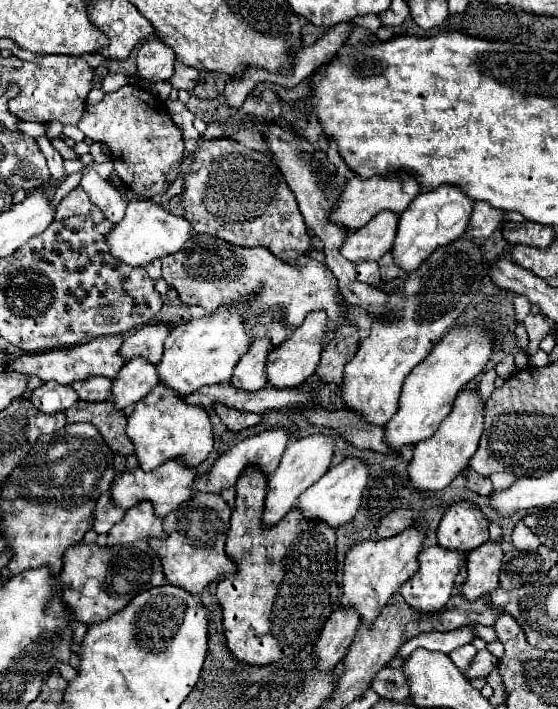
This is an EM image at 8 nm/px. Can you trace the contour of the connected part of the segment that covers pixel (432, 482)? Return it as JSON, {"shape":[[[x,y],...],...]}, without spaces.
{"shape":[[[461,391],[453,401],[451,413],[441,421],[439,429],[431,439],[419,441],[413,449],[413,459],[407,467],[411,487],[417,491],[439,491],[445,489],[469,463],[477,451],[479,437],[483,433],[485,403],[479,399],[477,391]]]}

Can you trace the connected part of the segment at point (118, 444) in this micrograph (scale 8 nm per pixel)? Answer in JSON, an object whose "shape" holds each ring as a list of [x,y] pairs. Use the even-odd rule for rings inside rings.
{"shape":[[[77,401],[73,407],[65,411],[67,423],[91,423],[97,427],[105,443],[115,455],[133,455],[131,441],[125,435],[127,417],[123,411],[115,411],[115,405],[111,401],[103,403],[83,403]]]}

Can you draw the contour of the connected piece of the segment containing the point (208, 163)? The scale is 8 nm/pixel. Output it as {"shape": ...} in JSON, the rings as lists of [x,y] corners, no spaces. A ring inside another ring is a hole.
{"shape":[[[211,139],[211,141],[203,141],[197,147],[191,169],[183,175],[181,199],[185,205],[183,217],[191,221],[195,233],[209,233],[219,239],[225,239],[227,243],[245,245],[245,247],[263,245],[273,255],[281,257],[287,263],[295,263],[297,257],[305,255],[311,249],[311,235],[305,227],[295,195],[287,187],[287,181],[279,171],[279,167],[265,155],[251,151],[233,139]]]}

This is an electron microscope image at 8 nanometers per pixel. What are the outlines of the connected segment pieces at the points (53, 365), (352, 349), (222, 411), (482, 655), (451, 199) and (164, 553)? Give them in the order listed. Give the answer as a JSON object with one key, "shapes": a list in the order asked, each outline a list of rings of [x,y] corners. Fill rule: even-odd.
{"shapes":[[[[99,337],[99,339],[91,339],[89,343],[81,343],[75,347],[63,347],[63,349],[51,349],[51,351],[43,351],[43,353],[31,353],[31,355],[21,355],[13,361],[7,361],[3,367],[7,371],[13,373],[21,373],[21,375],[35,375],[39,377],[43,383],[47,381],[57,381],[61,385],[69,385],[73,381],[83,381],[89,377],[109,377],[113,379],[119,373],[119,367],[123,367],[125,359],[119,355],[119,343],[123,343],[123,337]]],[[[345,325],[341,327],[323,347],[321,353],[321,363],[315,371],[315,375],[323,381],[323,383],[333,383],[333,385],[341,385],[341,377],[343,377],[343,367],[355,357],[359,347],[359,333],[357,327],[353,325]]],[[[215,407],[213,411],[221,417],[221,421],[227,425],[229,431],[243,431],[243,429],[249,429],[249,427],[255,427],[261,423],[259,415],[241,413],[241,411],[227,409],[227,407]]],[[[483,649],[483,651],[479,651],[479,653],[473,657],[471,665],[463,671],[463,675],[465,675],[467,679],[487,677],[495,665],[497,665],[497,659],[495,659],[487,649]]],[[[441,185],[431,193],[419,193],[413,203],[401,213],[397,237],[391,249],[393,263],[401,267],[405,273],[413,273],[419,265],[439,247],[445,247],[459,239],[467,227],[467,219],[471,217],[471,199],[461,193],[461,189],[453,189],[451,185]]],[[[195,493],[181,507],[163,517],[163,531],[167,537],[155,545],[155,553],[163,563],[165,581],[185,589],[191,595],[199,595],[209,583],[235,573],[235,563],[225,553],[225,539],[229,531],[231,509],[221,495]]]]}

